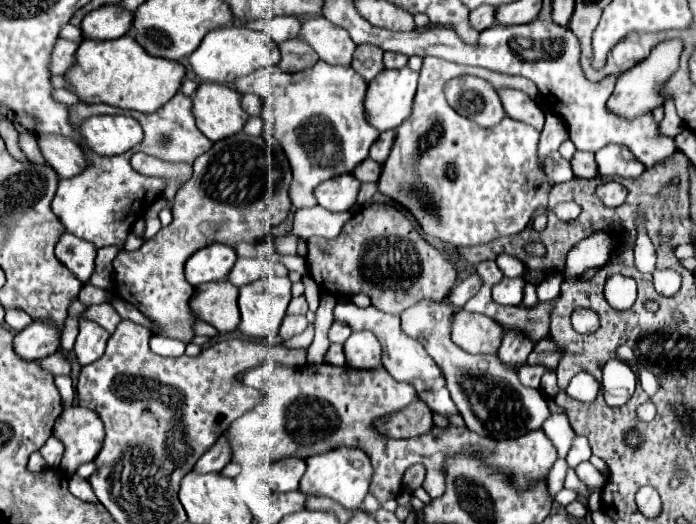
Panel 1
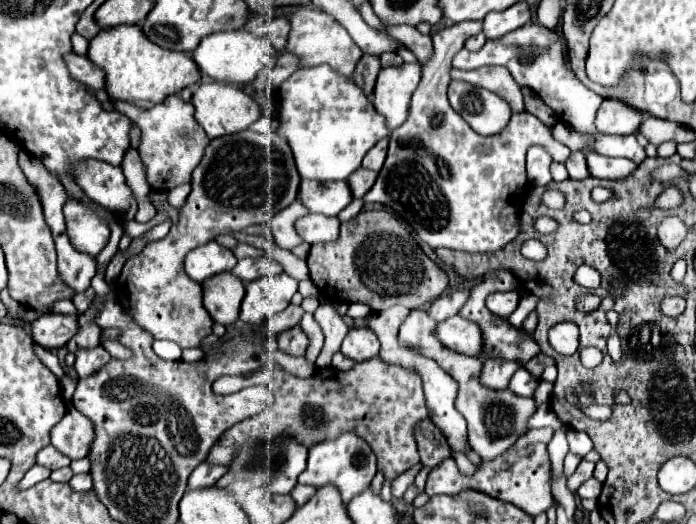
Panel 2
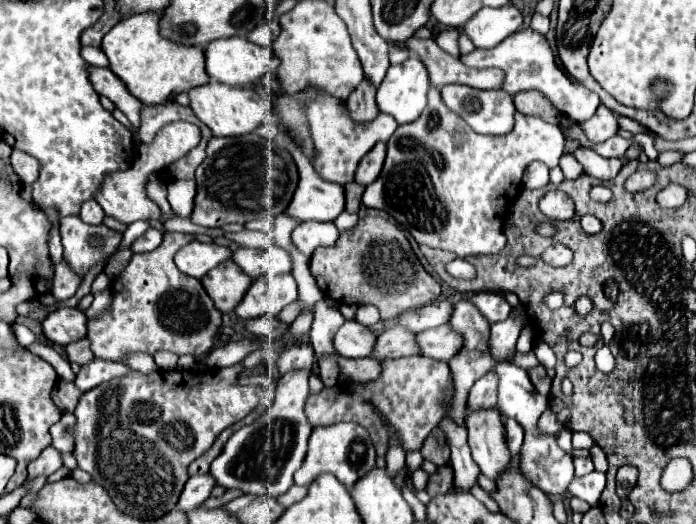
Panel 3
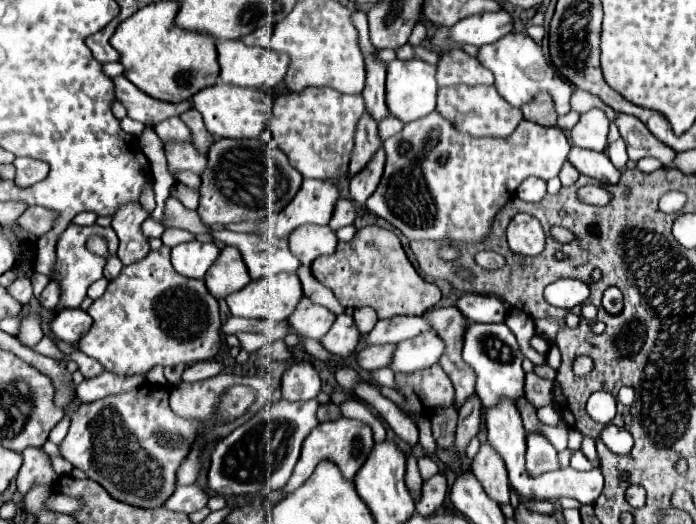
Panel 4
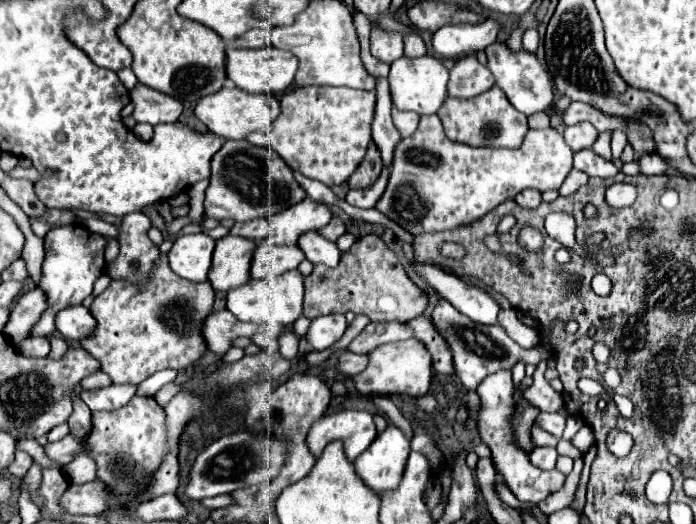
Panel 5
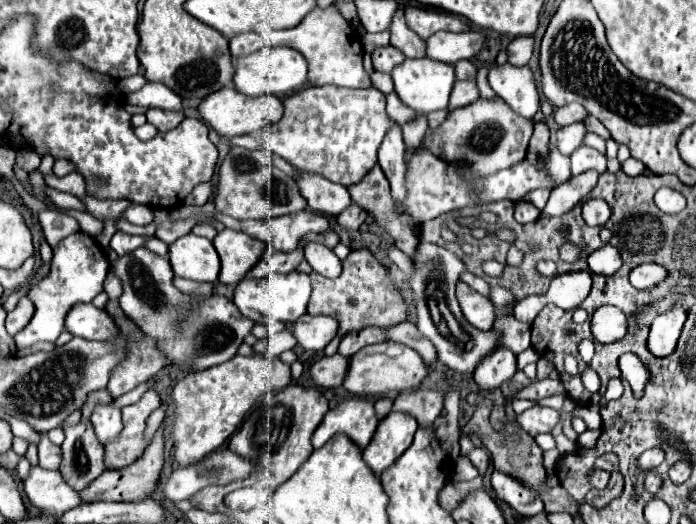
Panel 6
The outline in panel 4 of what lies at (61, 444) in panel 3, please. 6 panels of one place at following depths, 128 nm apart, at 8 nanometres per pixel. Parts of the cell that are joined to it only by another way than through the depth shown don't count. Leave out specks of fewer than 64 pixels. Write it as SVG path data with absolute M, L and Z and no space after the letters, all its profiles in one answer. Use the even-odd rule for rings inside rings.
M64 416L56 426L54 426L54 430L50 432L50 442L54 442L54 444L60 444L60 440L64 440L64 436L66 436L66 432L68 432L68 426L70 426L70 420L68 420L68 416Z

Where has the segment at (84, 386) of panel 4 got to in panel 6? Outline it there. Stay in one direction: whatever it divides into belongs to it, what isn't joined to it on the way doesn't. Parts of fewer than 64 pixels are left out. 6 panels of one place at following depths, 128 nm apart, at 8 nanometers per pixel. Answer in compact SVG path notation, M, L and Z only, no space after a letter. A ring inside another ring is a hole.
M114 400L108 404L96 404L92 412L92 424L96 428L96 436L102 444L108 440L116 438L122 430L122 420L120 420L120 408L114 406Z

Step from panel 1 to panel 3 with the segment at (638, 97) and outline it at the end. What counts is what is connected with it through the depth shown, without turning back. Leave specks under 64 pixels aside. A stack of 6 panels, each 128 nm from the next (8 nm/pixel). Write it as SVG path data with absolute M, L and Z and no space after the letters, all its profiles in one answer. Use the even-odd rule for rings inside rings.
M598 106L598 110L596 110L596 114L590 118L590 120L586 120L586 122L582 122L580 124L582 128L584 128L584 132L586 132L586 136L592 140L592 142L604 142L604 140L608 140L610 136L614 136L616 132L618 132L618 116L612 112L612 110L608 110L606 106Z

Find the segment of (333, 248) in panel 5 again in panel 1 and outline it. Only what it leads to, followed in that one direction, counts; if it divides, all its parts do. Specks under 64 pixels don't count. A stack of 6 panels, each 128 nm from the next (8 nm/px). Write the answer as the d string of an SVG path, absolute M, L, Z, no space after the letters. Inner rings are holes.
M320 206L300 208L294 214L292 234L304 240L308 240L310 236L336 238L348 218L352 218L350 212L328 212L326 208L320 208Z

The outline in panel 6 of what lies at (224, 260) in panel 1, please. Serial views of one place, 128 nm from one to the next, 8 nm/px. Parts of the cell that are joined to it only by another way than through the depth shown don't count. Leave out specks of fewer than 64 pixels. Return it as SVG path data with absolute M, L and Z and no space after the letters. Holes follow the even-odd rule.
M186 234L170 246L170 264L176 276L196 282L216 282L220 258L208 238Z

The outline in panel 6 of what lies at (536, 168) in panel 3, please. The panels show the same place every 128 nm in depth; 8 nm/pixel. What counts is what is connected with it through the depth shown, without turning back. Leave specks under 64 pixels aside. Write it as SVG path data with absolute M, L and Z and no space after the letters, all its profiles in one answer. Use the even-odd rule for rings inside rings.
M526 200L516 202L516 212L514 212L516 222L528 224L528 222L534 222L538 216L540 216L540 210L532 202L526 202Z

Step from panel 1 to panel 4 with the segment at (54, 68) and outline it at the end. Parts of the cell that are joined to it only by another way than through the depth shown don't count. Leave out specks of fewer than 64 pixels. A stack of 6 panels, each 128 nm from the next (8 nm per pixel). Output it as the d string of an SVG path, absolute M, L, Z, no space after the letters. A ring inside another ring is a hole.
M114 76L112 82L114 82L116 100L124 104L124 108L132 120L138 120L142 124L158 124L166 118L180 116L182 112L186 112L190 108L190 102L172 104L172 102L162 102L162 100L150 98L124 76Z

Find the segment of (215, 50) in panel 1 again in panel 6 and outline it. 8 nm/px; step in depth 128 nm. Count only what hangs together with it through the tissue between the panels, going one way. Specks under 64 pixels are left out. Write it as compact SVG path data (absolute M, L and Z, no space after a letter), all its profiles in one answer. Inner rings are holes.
M274 46L274 48L262 48L254 54L248 56L240 56L240 60L236 60L234 64L234 86L238 92L246 94L246 96L264 96L264 94L274 94L274 96L288 96L288 92L296 92L306 84L306 60L304 56L300 56L300 52L292 50L292 48L282 48L282 46Z

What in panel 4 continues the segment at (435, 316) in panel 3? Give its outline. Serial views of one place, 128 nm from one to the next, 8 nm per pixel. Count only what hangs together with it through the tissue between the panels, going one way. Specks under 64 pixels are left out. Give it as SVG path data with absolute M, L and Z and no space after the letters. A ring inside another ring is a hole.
M394 316L388 320L380 320L372 332L366 336L366 344L398 344L400 340L414 338L422 332L428 332L430 324L422 316Z

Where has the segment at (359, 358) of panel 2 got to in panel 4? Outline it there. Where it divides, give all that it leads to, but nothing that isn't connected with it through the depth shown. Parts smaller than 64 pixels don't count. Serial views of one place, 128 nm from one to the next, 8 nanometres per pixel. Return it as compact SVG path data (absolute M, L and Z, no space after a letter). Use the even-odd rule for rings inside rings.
M340 314L340 316L336 316L328 334L322 338L322 346L336 356L348 358L356 352L360 338L362 336L354 324L354 318L350 314Z

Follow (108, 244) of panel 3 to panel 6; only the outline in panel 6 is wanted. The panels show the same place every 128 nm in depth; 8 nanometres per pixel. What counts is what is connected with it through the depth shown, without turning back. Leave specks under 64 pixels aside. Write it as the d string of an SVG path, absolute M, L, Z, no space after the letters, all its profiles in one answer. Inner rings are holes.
M84 232L66 236L54 250L50 274L42 282L38 282L28 294L28 298L36 306L36 312L34 312L34 318L30 320L30 324L14 336L16 346L28 348L36 342L56 342L56 338L64 330L64 318L66 318L68 310L74 304L92 302L94 296L98 296L102 292L102 282L104 282L108 270L110 270L110 264L106 260L106 254L92 236L88 236Z

